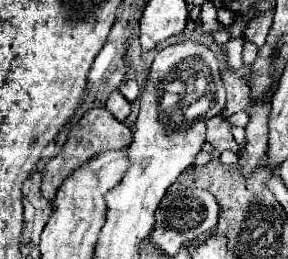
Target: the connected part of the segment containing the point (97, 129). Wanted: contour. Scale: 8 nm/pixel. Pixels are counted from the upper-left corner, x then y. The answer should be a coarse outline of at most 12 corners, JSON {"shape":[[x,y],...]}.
{"shape":[[90,109],[42,171],[54,201],[62,181],[94,155],[130,145],[132,131]]}

